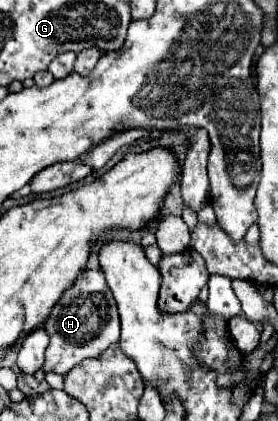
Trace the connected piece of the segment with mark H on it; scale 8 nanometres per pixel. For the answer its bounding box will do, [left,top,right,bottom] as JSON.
[44,269,120,375]

